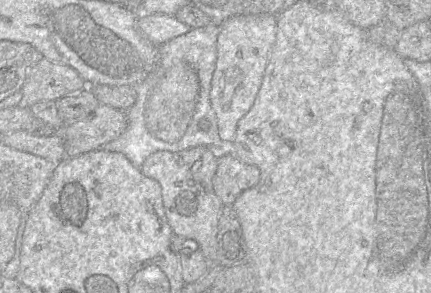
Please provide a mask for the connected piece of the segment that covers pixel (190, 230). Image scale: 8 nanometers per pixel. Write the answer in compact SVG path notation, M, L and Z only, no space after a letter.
M197 146L179 152L157 151L139 168L146 177L160 184L166 218L173 234L195 240L211 264L217 259L218 221L224 206L213 187L217 163L218 158L210 148Z

